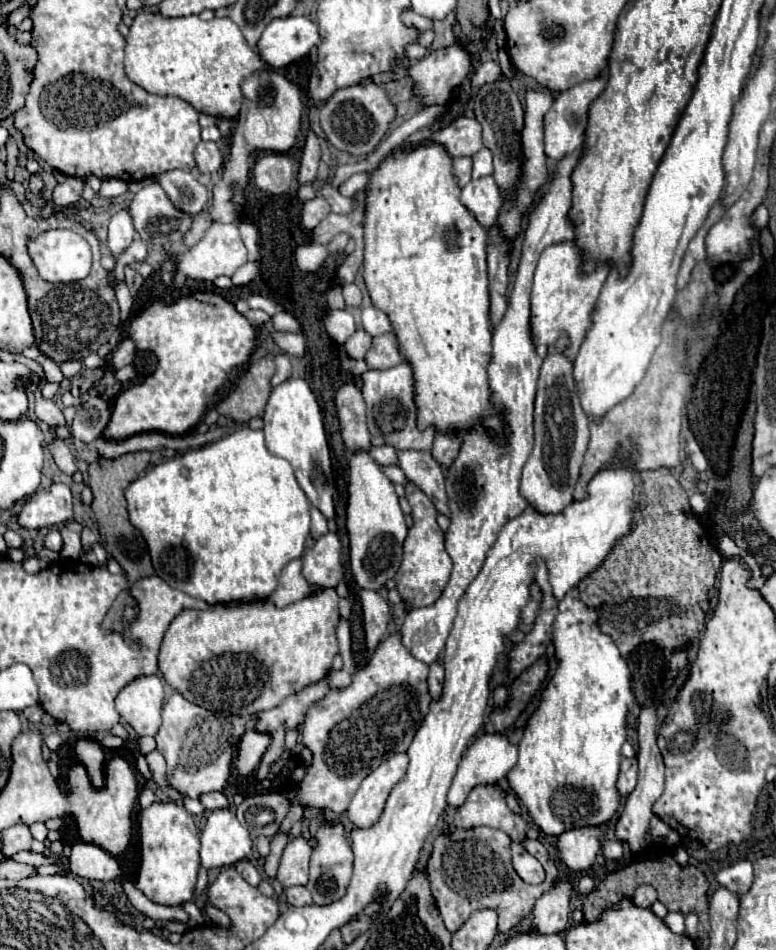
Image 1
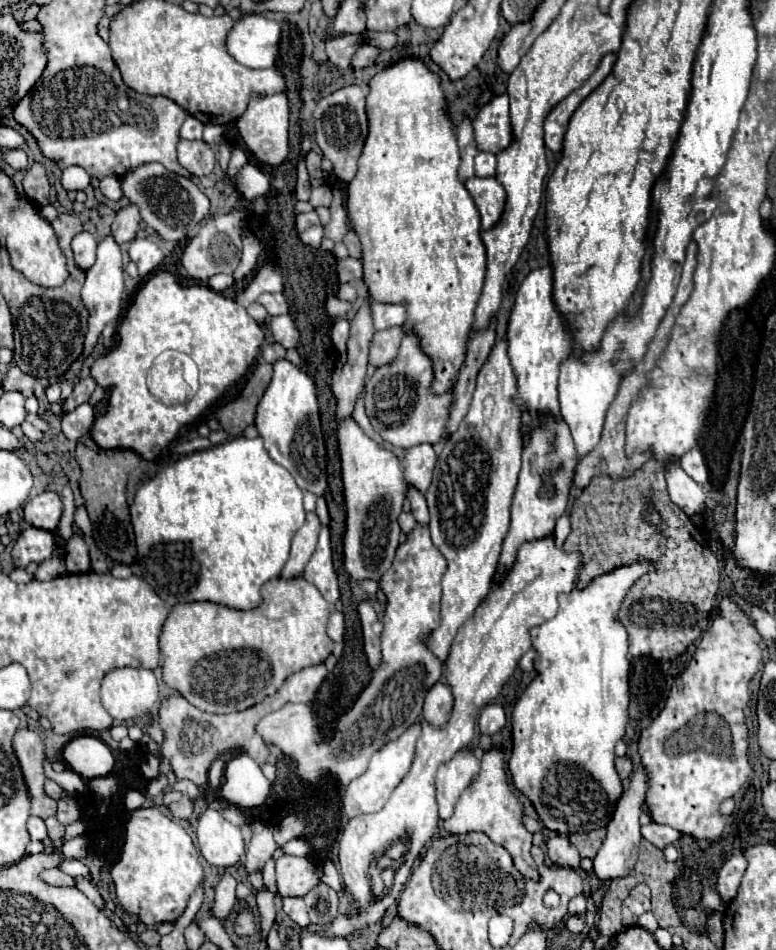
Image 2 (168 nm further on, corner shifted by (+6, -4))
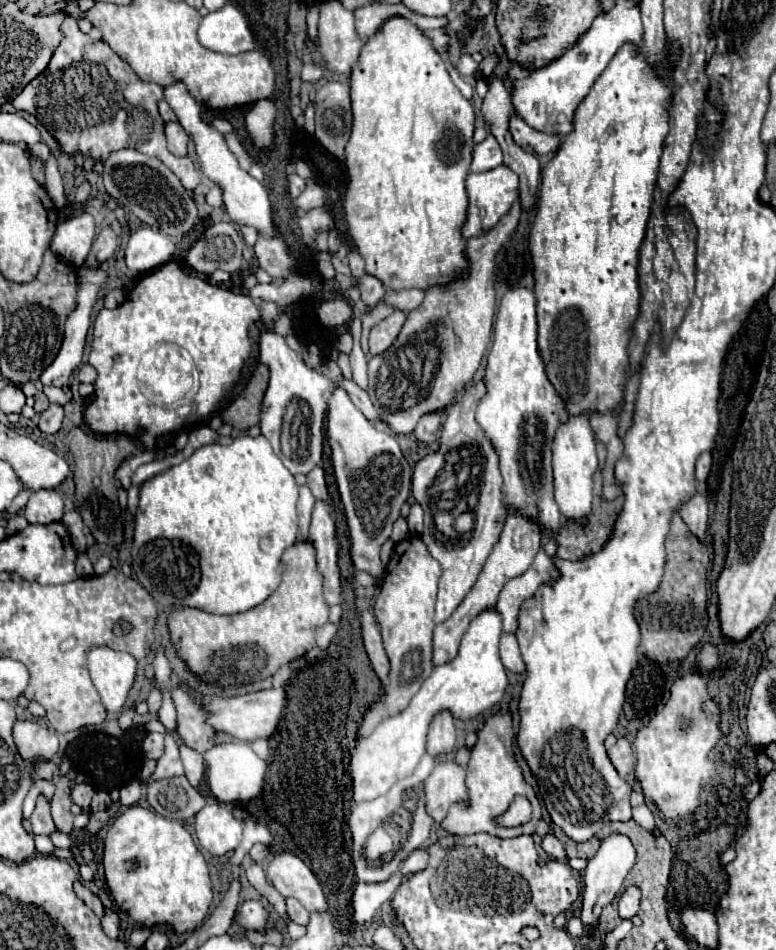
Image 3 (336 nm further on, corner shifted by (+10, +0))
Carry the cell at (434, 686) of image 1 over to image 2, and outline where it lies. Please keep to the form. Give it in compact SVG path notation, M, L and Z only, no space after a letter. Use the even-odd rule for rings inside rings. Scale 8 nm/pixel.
M436 683L432 691L428 691L424 701L424 711L422 711L424 721L436 729L444 727L450 719L452 705L454 705L454 697L450 687L444 683Z

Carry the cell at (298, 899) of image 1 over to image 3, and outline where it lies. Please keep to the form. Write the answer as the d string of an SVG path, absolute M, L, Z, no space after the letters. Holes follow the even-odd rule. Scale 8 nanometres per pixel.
M286 899L286 905L288 905L288 915L292 921L302 923L302 925L308 923L308 911L304 909L304 905L298 899Z

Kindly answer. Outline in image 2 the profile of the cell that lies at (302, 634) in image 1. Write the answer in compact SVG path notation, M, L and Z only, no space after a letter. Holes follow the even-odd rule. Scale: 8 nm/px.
M302 575L292 579L274 577L264 583L262 595L264 603L250 611L236 611L208 601L172 607L160 635L164 681L202 711L232 713L248 709L278 691L288 675L322 663L332 653L334 643L326 635L326 621L334 607L316 591L316 585L308 583Z

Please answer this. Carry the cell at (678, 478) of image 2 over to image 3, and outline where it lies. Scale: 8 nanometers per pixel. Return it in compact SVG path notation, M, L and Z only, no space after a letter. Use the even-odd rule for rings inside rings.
M702 493L692 495L692 499L686 499L680 505L680 515L684 523L690 527L692 535L696 535L700 541L704 541L706 535L706 519L708 519L708 501Z

